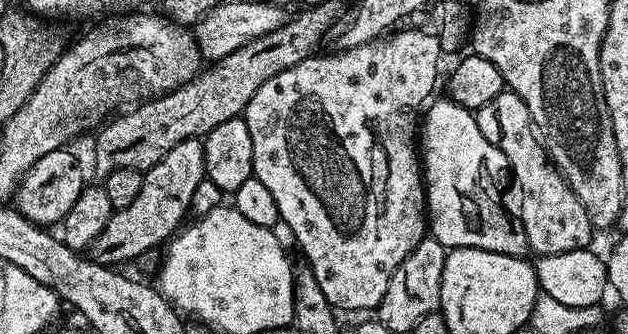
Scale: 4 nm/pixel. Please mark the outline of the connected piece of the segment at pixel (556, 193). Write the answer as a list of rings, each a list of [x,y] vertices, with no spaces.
[[[506,89],[499,93],[499,97],[487,101],[487,105],[479,108],[475,114],[483,137],[499,147],[507,157],[512,182],[515,187],[517,183],[521,190],[519,218],[529,242],[529,251],[538,256],[588,248],[595,228],[587,217],[587,209],[583,209],[579,197],[575,197],[571,185],[567,185],[561,170],[554,165],[546,144],[533,126],[533,118],[523,97]]]

